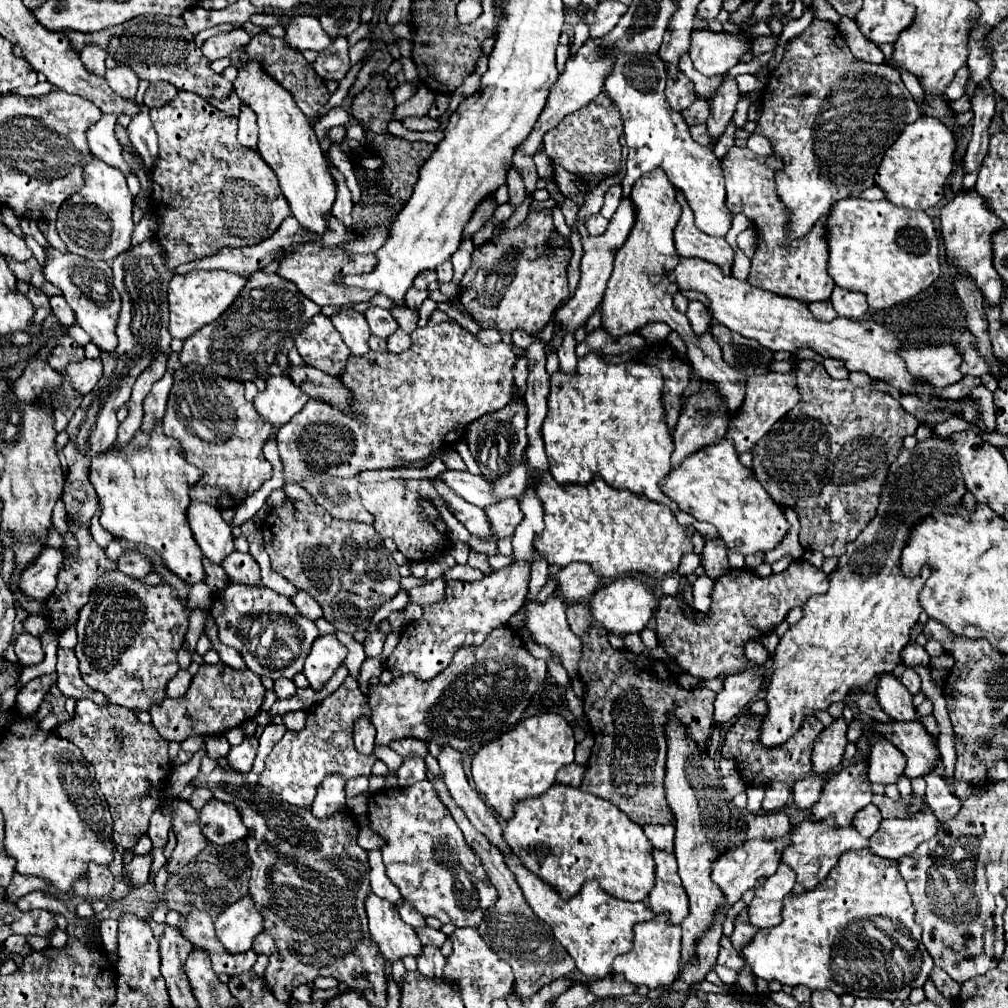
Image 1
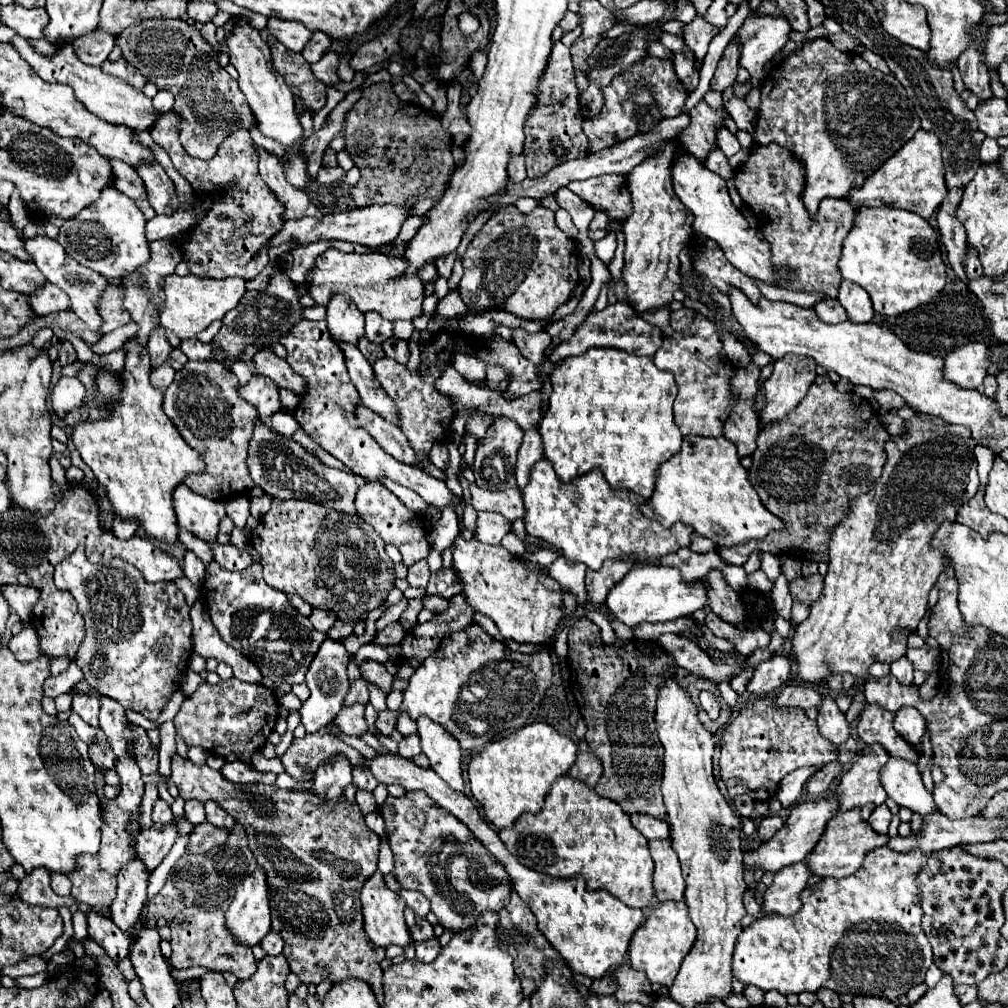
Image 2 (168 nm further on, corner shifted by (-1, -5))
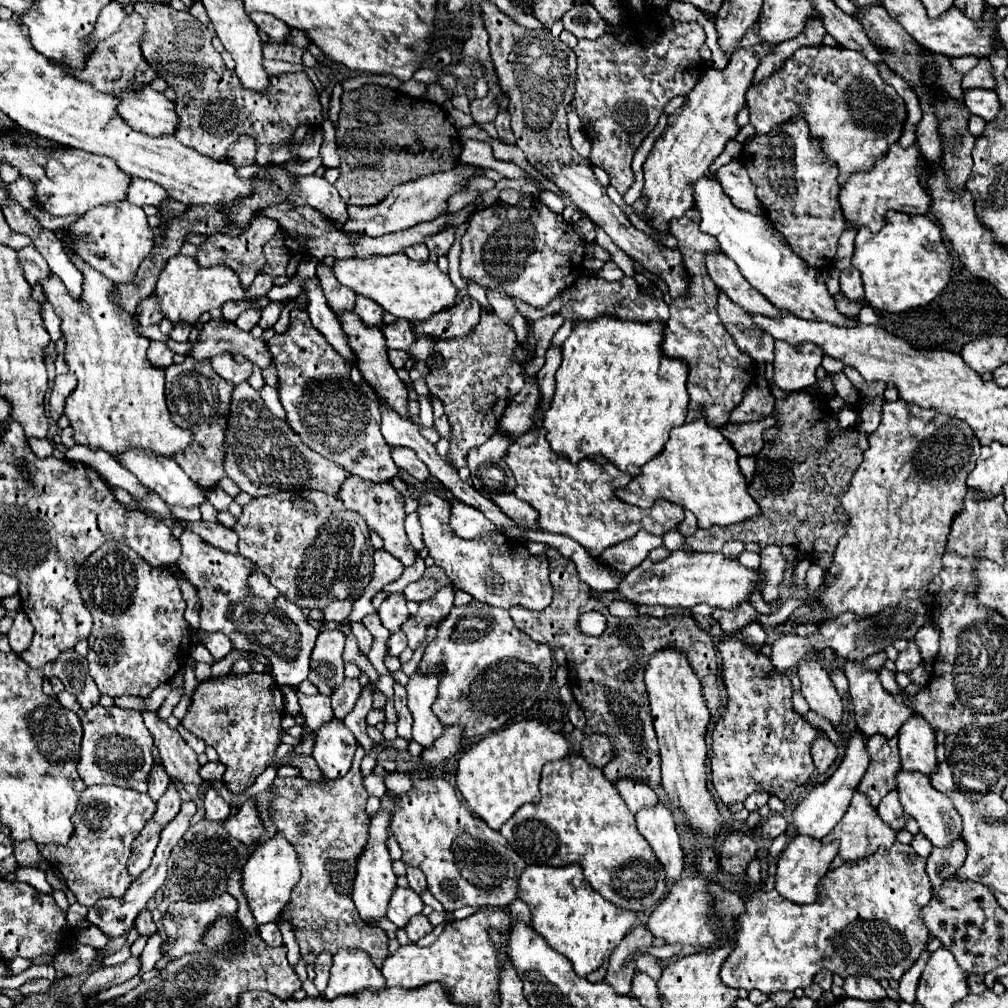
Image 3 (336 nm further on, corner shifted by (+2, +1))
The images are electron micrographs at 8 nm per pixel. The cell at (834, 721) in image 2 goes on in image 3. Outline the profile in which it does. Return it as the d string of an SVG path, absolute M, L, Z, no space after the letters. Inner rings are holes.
M800 662L798 678L802 682L802 696L810 704L810 710L838 726L842 722L844 708L828 670L820 662Z

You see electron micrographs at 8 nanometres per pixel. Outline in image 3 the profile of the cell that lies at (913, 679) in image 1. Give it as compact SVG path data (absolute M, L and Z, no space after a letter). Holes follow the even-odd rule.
M910 640L910 642L908 642L908 648L906 648L906 650L902 650L902 652L898 654L896 670L898 670L898 672L910 672L910 670L912 670L912 668L916 668L920 662L922 662L920 652L918 652L918 648L916 648L914 640Z

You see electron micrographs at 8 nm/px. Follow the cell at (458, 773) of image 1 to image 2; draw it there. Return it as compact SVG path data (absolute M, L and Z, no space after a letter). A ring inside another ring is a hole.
M427 716L415 720L417 734L421 738L421 750L429 758L431 768L449 784L453 790L463 794L463 776L461 776L461 748L459 742L439 724Z

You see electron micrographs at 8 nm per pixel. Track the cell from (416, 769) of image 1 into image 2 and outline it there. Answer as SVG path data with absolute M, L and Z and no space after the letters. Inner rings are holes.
M407 734L403 736L403 740L399 742L399 756L403 758L413 758L421 754L421 746L419 746L419 738L417 734Z

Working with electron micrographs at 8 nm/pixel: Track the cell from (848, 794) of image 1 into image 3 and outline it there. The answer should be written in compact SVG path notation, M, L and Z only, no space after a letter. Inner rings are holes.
M870 736L866 740L866 750L870 756L870 766L858 784L856 792L862 792L870 798L870 806L878 806L878 802L896 788L896 770L900 768L898 760L898 738L886 736Z

